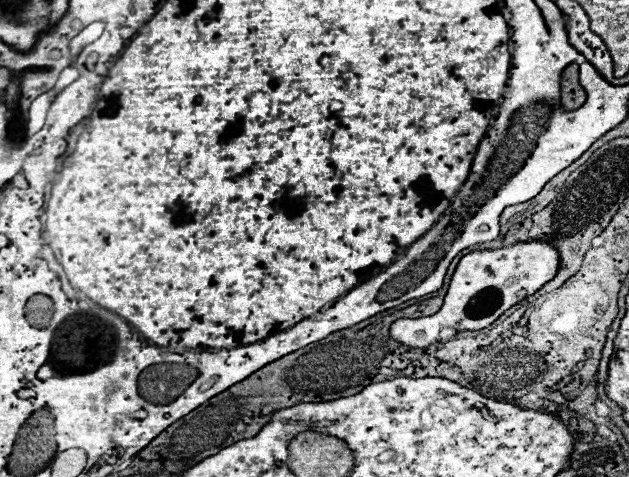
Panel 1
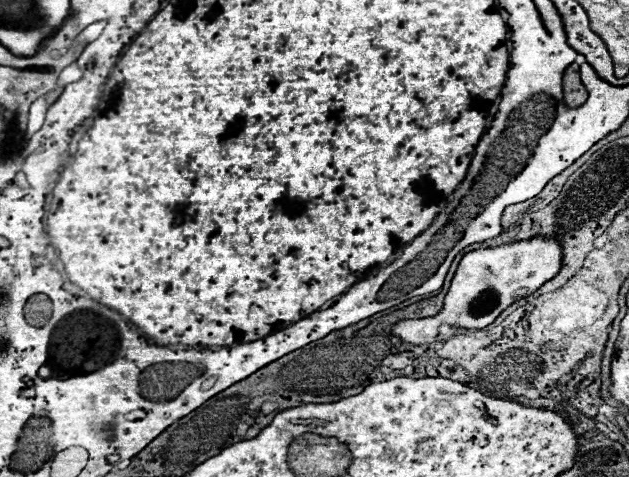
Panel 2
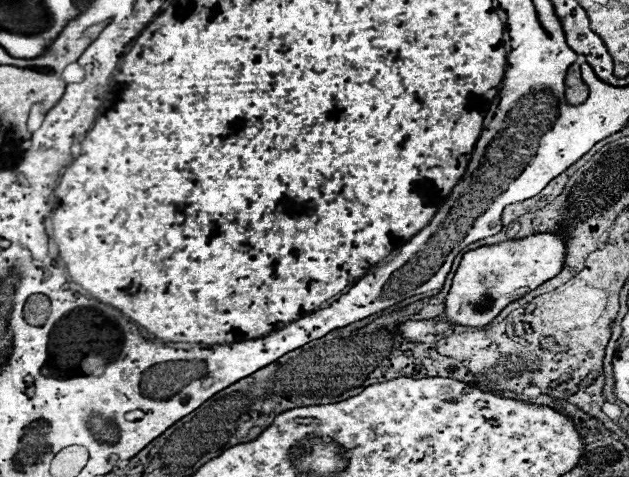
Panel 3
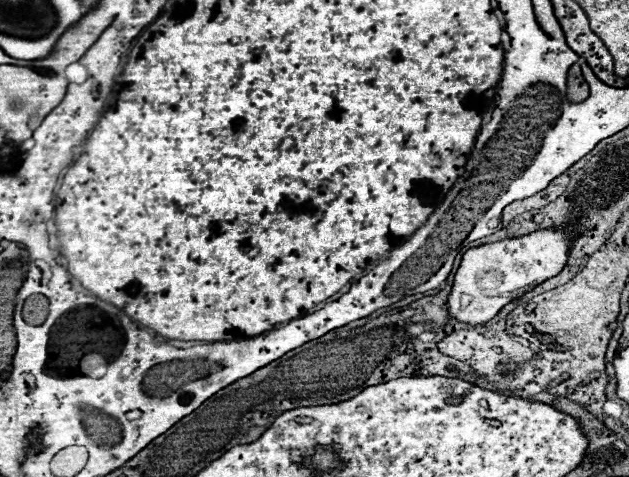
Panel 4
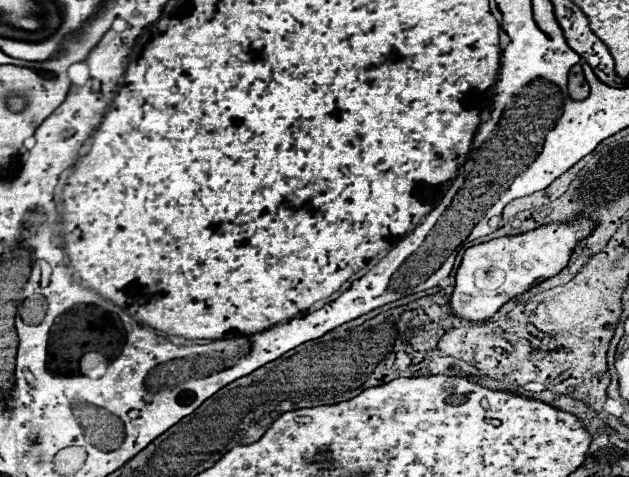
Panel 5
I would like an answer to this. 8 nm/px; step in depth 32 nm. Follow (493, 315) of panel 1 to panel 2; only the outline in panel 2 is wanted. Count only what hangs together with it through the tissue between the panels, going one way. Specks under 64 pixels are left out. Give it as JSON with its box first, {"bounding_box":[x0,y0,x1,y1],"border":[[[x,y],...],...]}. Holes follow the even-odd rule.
{"bounding_box":[392,236,562,346],"border":[[[534,236],[522,242],[472,250],[464,254],[458,264],[450,290],[444,298],[444,310],[432,318],[402,320],[394,326],[392,334],[408,344],[420,346],[432,342],[432,338],[438,336],[440,324],[458,326],[458,328],[486,328],[512,302],[532,294],[546,280],[554,278],[560,272],[560,268],[562,268],[562,246],[552,236]]]}

